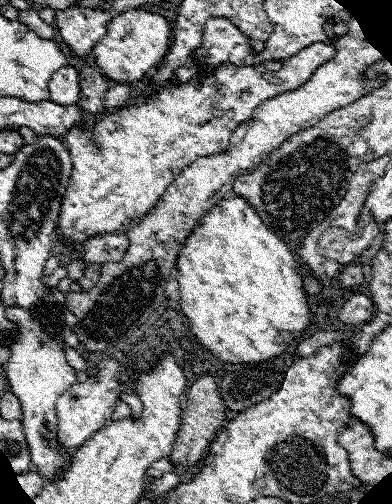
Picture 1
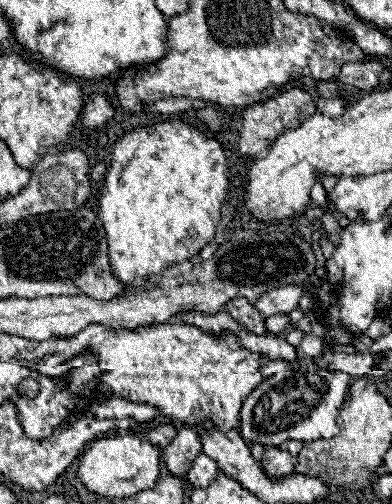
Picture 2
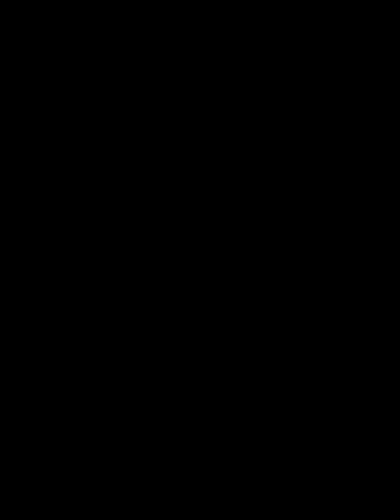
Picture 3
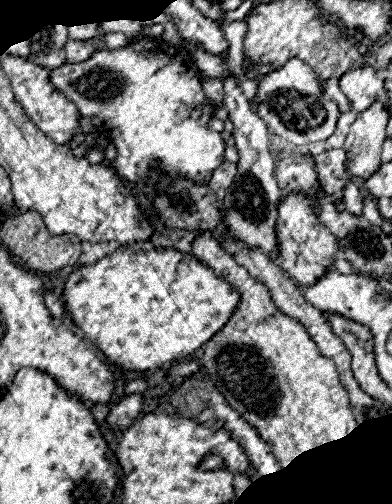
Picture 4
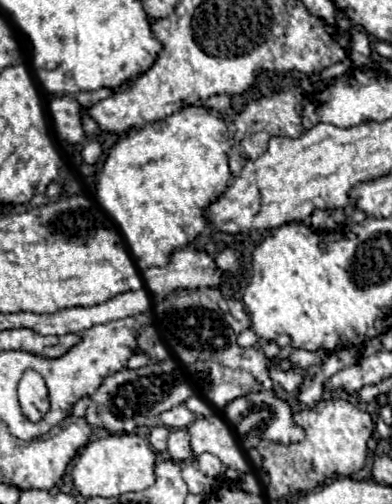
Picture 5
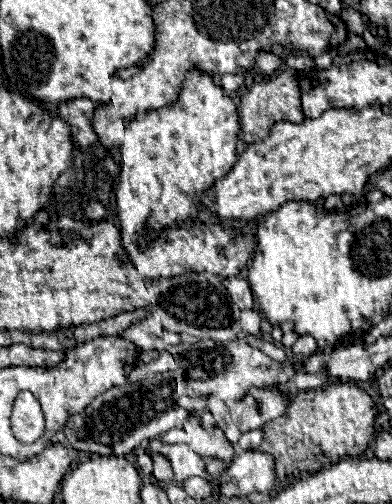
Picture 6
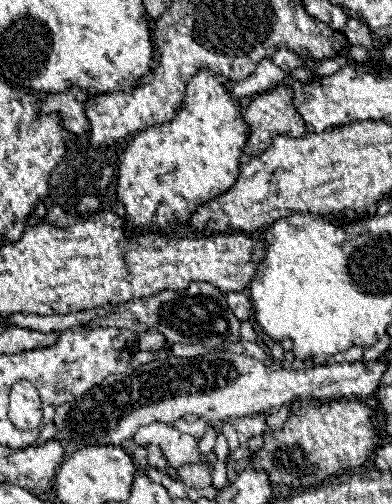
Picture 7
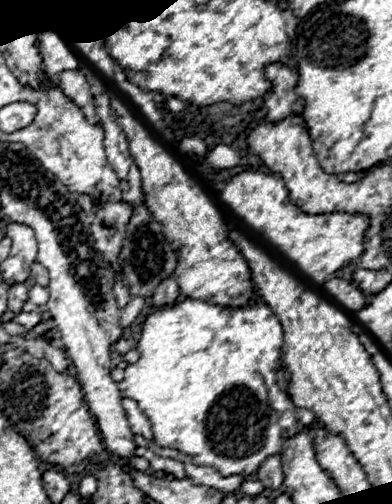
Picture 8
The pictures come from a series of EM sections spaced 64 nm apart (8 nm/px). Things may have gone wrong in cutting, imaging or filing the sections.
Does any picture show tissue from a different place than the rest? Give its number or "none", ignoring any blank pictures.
none

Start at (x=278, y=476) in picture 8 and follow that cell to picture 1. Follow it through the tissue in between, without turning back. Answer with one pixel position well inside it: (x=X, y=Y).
(x=9, y=407)

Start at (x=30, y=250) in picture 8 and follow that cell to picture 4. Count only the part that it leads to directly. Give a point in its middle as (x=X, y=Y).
(x=363, y=144)

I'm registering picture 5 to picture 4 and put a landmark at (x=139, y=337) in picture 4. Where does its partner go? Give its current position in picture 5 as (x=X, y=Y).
(x=137, y=167)

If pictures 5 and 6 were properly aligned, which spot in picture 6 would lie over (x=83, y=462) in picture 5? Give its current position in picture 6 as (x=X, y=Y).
(x=74, y=481)

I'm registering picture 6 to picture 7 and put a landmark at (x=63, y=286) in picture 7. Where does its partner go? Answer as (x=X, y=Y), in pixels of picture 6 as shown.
(x=66, y=299)

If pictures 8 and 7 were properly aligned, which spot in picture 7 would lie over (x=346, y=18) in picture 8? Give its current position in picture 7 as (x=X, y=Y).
(x=3, y=35)

